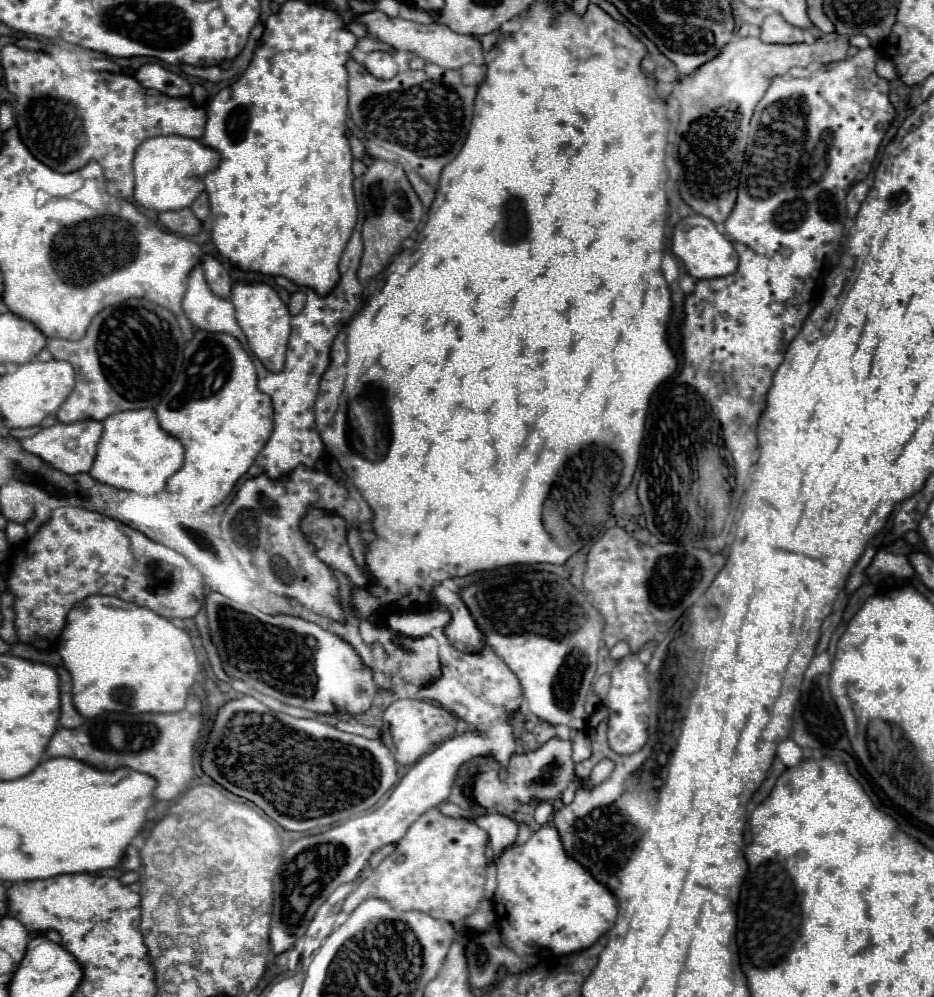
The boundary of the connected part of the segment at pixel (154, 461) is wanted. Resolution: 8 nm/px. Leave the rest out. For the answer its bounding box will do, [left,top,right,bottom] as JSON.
[89,410,183,496]

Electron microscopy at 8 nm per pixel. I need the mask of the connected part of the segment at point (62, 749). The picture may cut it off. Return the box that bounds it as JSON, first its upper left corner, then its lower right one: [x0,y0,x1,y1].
[47,696,201,800]

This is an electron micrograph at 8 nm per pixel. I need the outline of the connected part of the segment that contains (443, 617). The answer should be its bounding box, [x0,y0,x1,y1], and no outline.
[385,610,451,636]

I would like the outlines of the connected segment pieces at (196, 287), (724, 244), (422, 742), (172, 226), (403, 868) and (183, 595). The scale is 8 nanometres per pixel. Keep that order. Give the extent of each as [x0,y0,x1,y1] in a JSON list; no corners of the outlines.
[[183,266,241,336],[671,214,739,280],[385,700,457,766],[159,208,201,236],[343,808,487,926],[7,506,205,646]]

